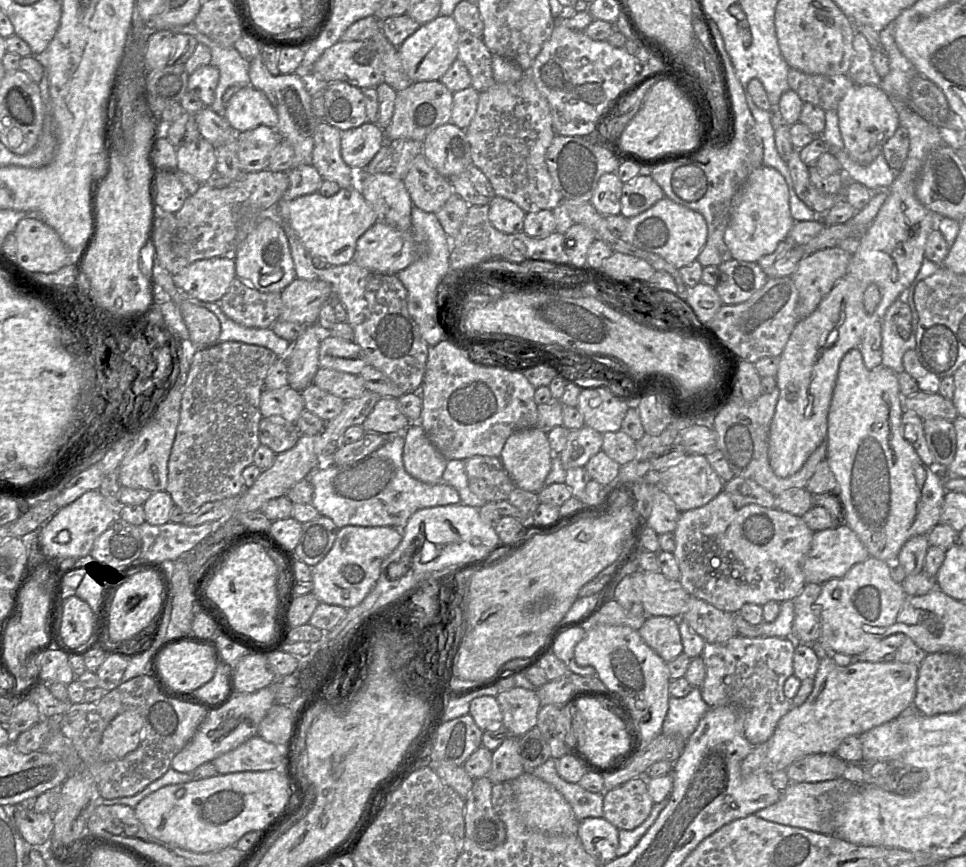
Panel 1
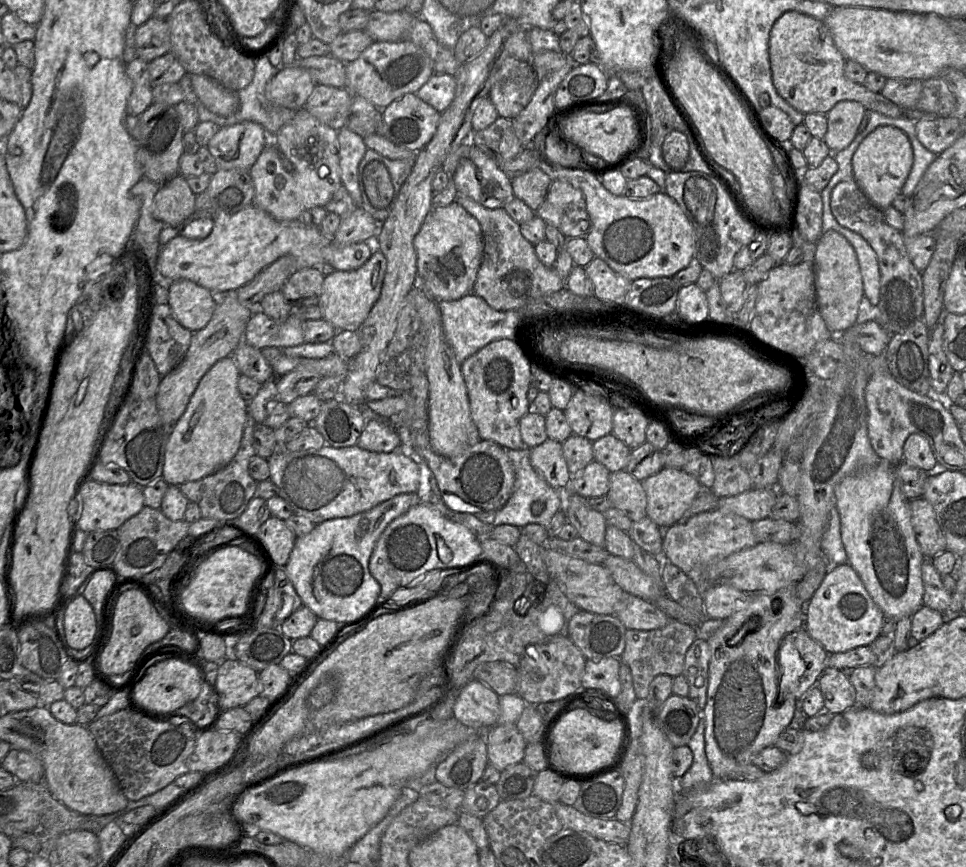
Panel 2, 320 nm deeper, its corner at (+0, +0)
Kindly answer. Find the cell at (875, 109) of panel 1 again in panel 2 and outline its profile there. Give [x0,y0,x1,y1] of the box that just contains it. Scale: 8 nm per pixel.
[852,126,913,211]

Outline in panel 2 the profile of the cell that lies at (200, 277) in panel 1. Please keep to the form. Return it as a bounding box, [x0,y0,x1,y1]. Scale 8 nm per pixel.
[168,280,216,333]

